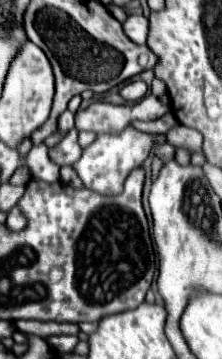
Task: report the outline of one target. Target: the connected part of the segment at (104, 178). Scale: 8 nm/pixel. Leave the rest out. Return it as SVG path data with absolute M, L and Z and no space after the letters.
M126 127L122 133L100 133L92 145L82 151L82 157L72 165L82 179L86 189L92 189L100 195L116 195L122 191L126 175L140 167L150 153L154 137L132 127Z

